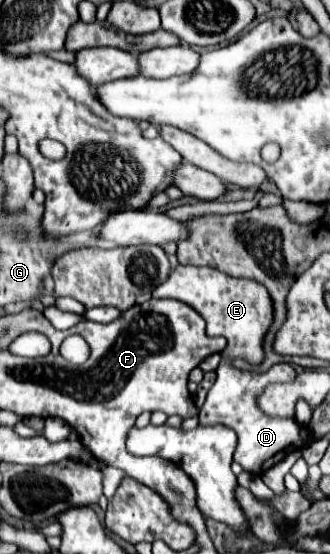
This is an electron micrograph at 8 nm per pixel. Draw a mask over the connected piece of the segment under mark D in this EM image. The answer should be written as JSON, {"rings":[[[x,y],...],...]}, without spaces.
{"rings":[[[221,359],[217,381],[209,389],[207,401],[199,411],[199,425],[225,425],[237,433],[237,449],[233,453],[233,459],[243,467],[243,471],[261,475],[263,471],[279,463],[289,451],[313,441],[309,429],[299,425],[295,419],[269,417],[257,405],[257,397],[265,391],[269,383],[289,383],[295,375],[297,373],[289,363],[277,363],[267,373],[257,375],[251,371],[239,371],[231,367],[229,359]]]}

